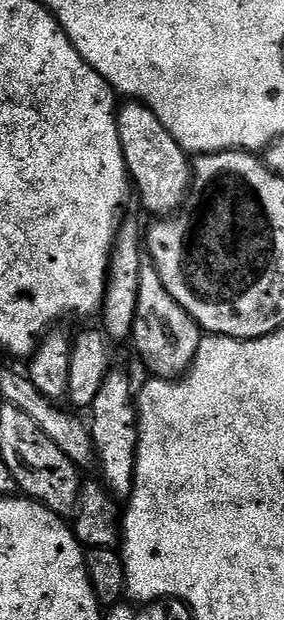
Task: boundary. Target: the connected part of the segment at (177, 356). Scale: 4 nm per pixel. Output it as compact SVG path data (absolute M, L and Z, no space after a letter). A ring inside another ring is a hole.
M142 261L131 343L137 349L142 364L150 370L148 373L155 378L184 378L193 366L202 337L201 325L185 311L179 300L175 300L175 296L171 296L171 292L167 292L153 263Z

